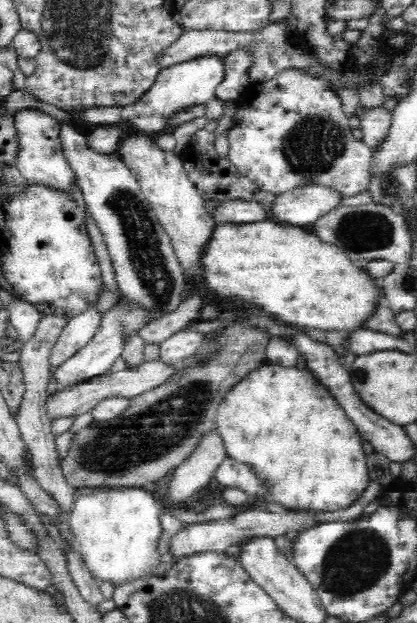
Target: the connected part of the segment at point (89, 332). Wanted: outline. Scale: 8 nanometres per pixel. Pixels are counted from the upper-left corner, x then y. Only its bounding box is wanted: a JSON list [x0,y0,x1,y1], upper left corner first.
[50,305,102,374]

